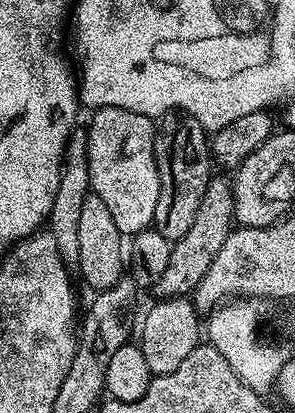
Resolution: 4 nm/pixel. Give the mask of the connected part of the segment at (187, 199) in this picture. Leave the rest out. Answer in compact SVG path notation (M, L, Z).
M172 115L163 122L156 143L156 166L160 172L160 198L154 228L173 243L180 241L202 207L202 195L214 176L214 162L210 152L210 137L203 125L187 115Z

